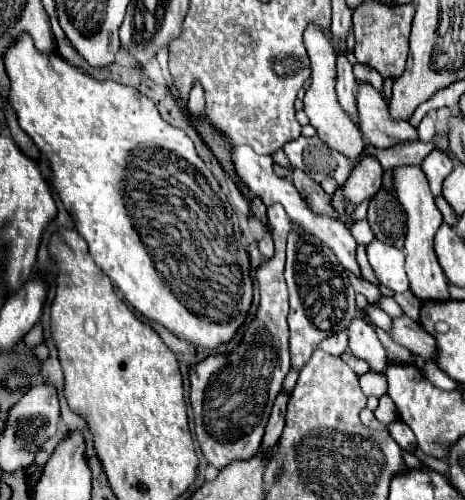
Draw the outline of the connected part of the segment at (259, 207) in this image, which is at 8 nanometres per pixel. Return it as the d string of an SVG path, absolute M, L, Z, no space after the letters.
M253 198L250 201L250 211L253 215L256 215L257 220L267 226L267 208L259 198Z

